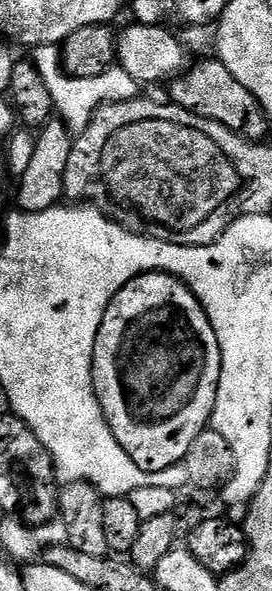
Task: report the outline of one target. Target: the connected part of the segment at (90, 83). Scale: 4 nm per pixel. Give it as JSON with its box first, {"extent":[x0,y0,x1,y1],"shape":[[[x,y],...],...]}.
{"extent":[32,44,139,134],"shape":[[[38,44],[32,49],[33,64],[43,74],[43,82],[47,82],[47,90],[51,90],[53,107],[56,115],[65,121],[70,132],[80,134],[93,120],[93,114],[102,104],[114,104],[117,100],[135,100],[139,96],[139,86],[120,66],[109,68],[95,78],[73,78],[65,73],[60,59],[49,57],[50,45]]]}

